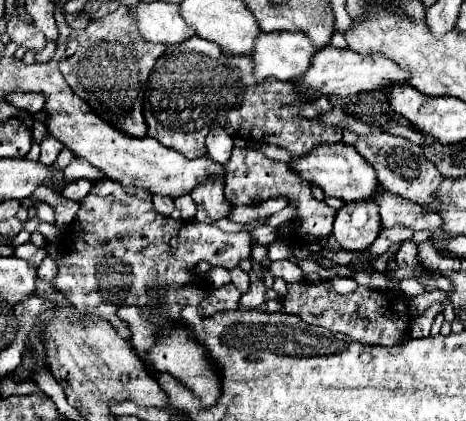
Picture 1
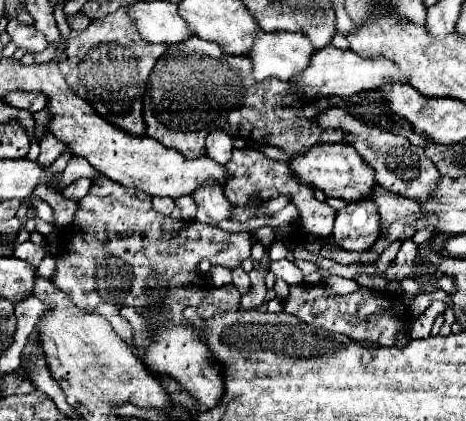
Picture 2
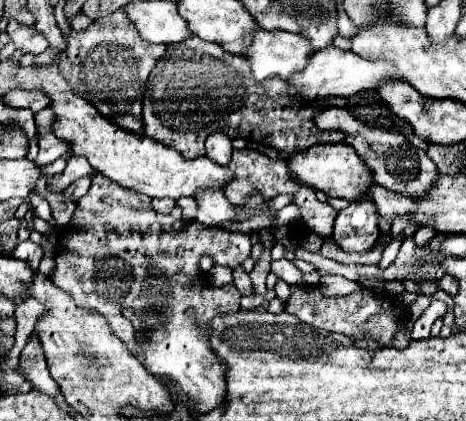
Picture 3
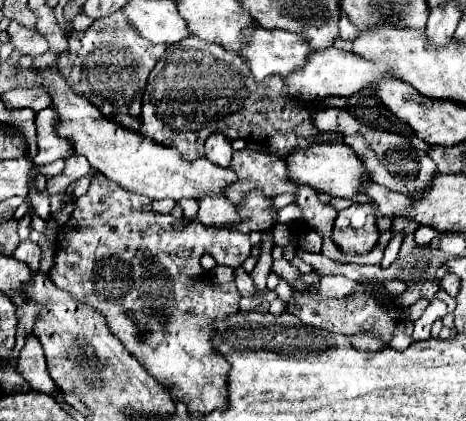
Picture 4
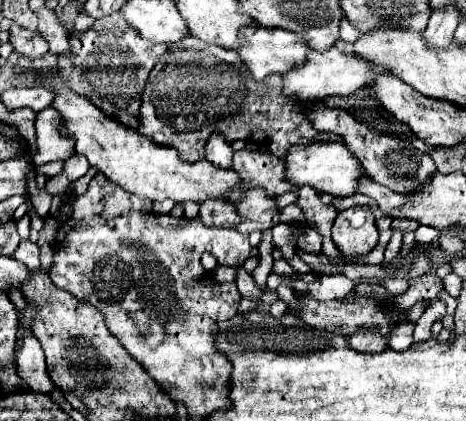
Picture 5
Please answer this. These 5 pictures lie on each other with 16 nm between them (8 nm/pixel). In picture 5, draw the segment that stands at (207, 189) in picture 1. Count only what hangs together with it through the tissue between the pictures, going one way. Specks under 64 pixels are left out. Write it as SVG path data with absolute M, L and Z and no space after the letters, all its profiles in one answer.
M206 200L200 204L200 222L210 228L230 228L236 230L240 224L240 216L228 200Z

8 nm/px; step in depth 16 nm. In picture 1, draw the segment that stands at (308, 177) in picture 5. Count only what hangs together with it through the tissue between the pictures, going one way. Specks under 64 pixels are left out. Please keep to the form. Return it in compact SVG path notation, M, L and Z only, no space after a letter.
M338 142L338 144L322 144L320 148L312 148L312 152L308 152L308 156L294 158L290 162L290 168L304 182L322 188L326 196L342 198L344 202L372 200L376 188L380 186L378 180L376 180L374 168L366 160L360 160L360 154L352 146L348 146L344 142Z

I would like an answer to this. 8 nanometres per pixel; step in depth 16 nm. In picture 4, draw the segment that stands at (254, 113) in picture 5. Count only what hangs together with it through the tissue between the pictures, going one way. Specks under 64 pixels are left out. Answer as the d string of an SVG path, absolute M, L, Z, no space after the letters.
M188 36L172 44L166 78L148 78L138 132L158 144L176 148L188 162L204 158L204 142L212 132L222 132L230 142L238 138L258 142L278 158L284 158L294 146L306 148L314 142L342 140L340 134L318 132L312 126L310 114L310 104L284 96L280 76L268 76L264 82L256 82L248 64L236 52Z

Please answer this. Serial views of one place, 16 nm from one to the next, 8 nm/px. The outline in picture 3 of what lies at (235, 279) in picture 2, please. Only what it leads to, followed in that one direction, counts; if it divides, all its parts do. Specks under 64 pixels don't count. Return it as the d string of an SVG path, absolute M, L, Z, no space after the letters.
M236 268L236 270L234 270L234 284L236 284L236 288L240 290L242 296L248 296L248 294L254 292L252 280L250 280L250 276L244 272L244 268Z

